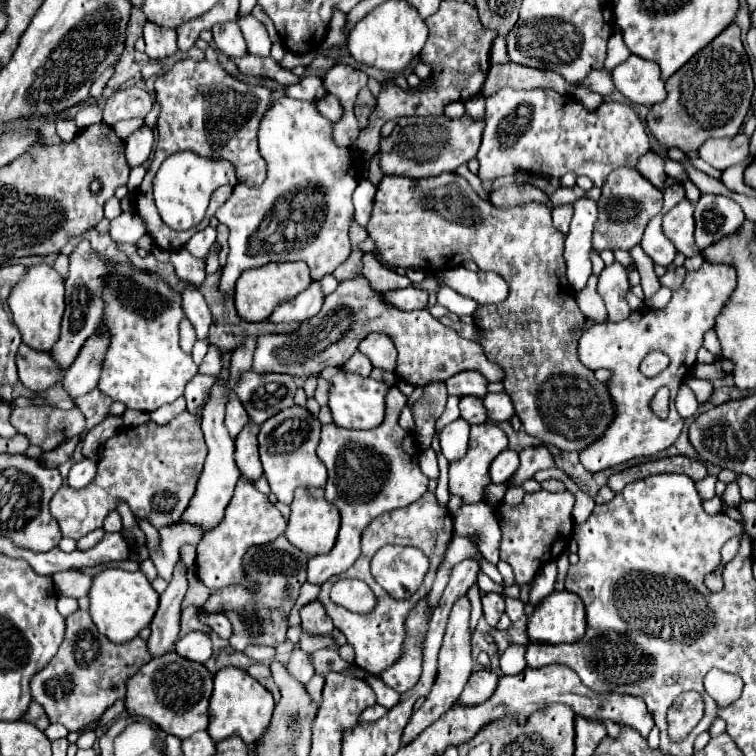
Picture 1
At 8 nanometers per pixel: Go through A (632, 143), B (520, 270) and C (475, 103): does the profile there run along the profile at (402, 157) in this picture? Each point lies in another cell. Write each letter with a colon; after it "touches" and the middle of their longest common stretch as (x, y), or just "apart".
A: touches (481, 137)
B: touches (419, 178)
C: touches (473, 117)

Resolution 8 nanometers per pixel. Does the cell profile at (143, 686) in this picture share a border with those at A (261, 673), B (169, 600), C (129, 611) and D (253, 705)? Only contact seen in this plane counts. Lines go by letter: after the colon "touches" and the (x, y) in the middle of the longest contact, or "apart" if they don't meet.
A: apart
B: touches (163, 653)
C: apart
D: touches (208, 702)

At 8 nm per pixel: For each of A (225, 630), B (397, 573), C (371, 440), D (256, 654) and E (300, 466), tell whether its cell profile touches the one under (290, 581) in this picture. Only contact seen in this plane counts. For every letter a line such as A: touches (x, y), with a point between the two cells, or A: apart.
A: touches (224, 615)
B: apart
C: touches (306, 568)
D: touches (259, 645)
E: apart

